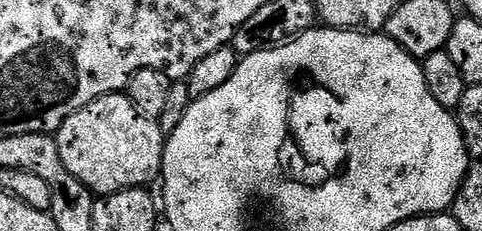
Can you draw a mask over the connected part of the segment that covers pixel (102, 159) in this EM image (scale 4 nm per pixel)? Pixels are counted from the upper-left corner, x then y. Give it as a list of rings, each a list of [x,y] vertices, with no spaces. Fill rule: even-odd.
[[[126,92],[110,93],[89,103],[81,111],[69,115],[57,130],[59,154],[67,168],[76,179],[88,189],[99,195],[120,193],[123,189],[137,189],[150,186],[154,177],[163,172],[163,150],[165,130],[154,116],[139,109]]]

